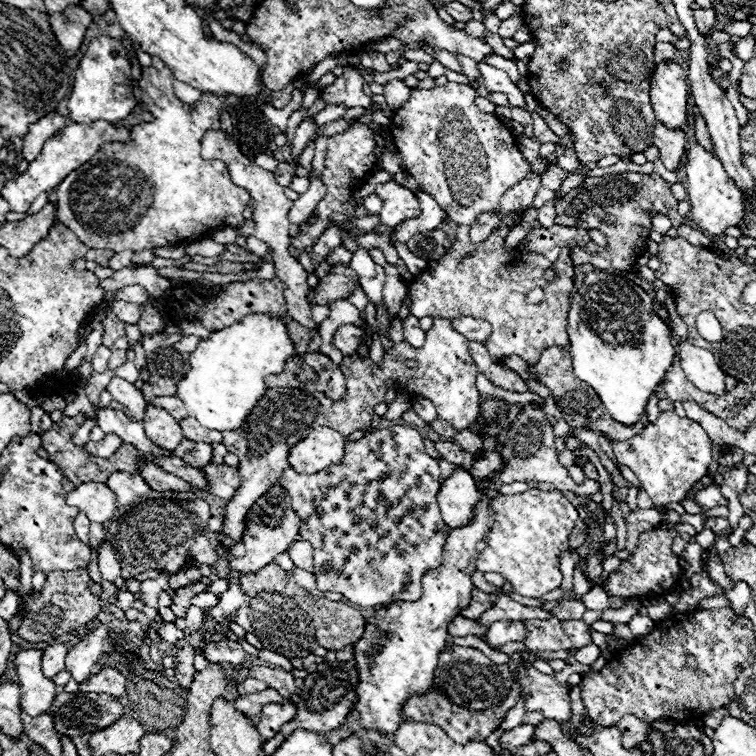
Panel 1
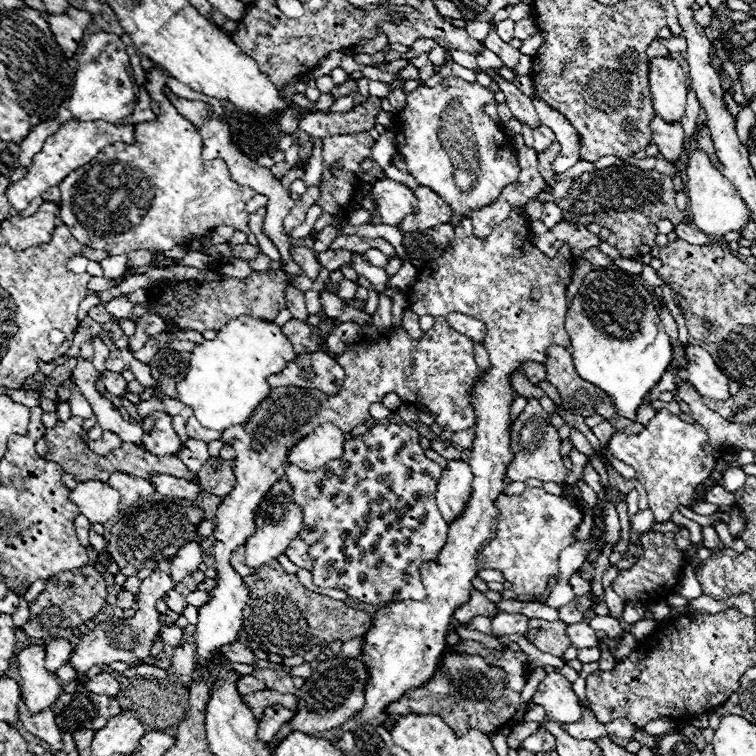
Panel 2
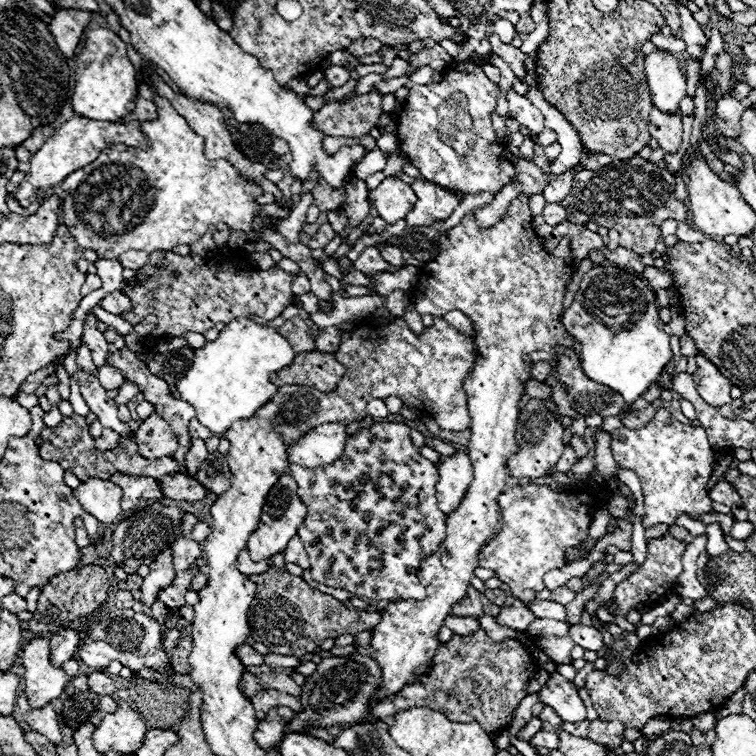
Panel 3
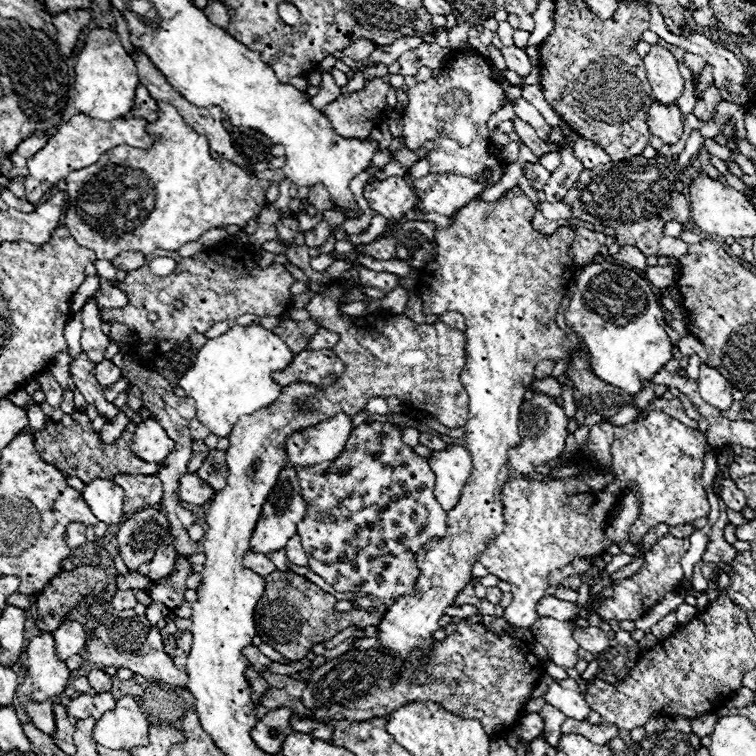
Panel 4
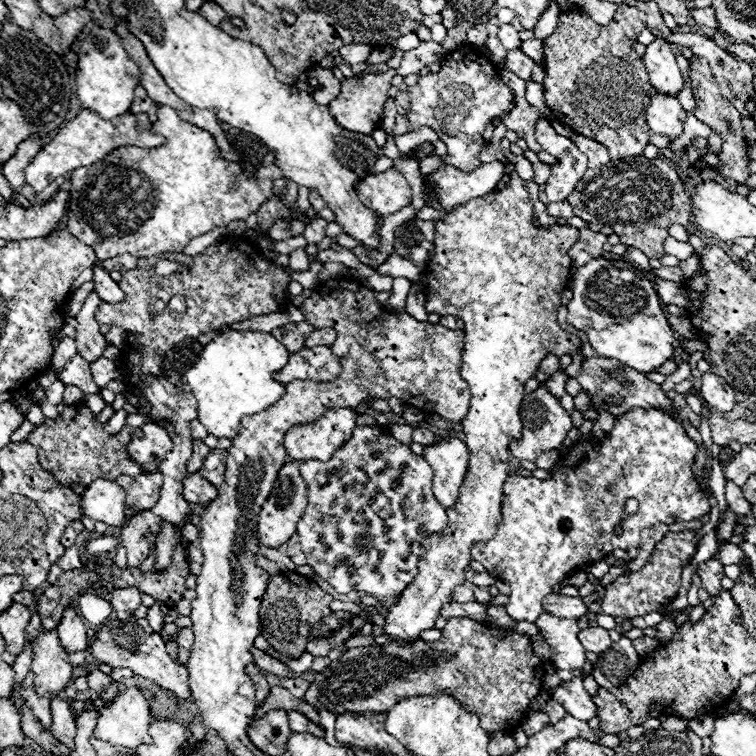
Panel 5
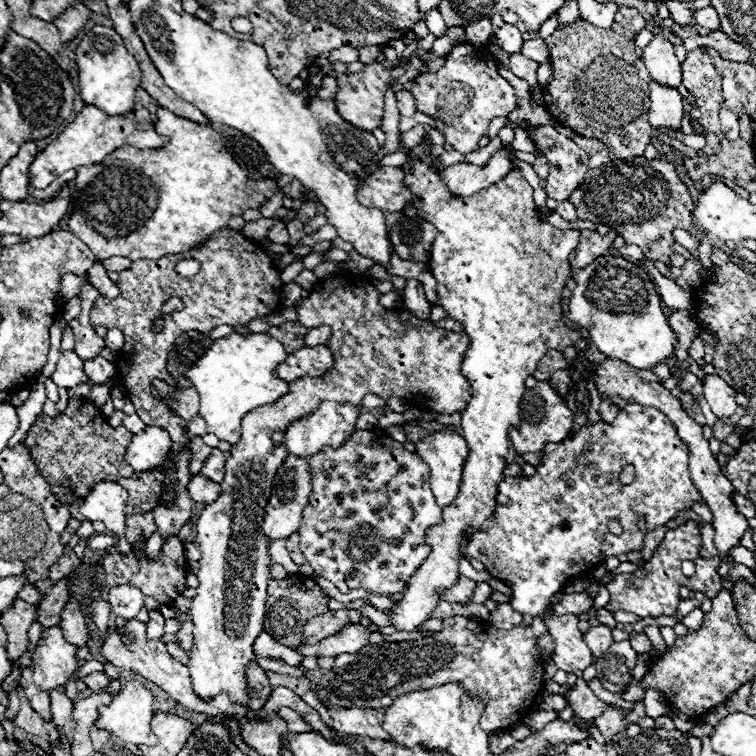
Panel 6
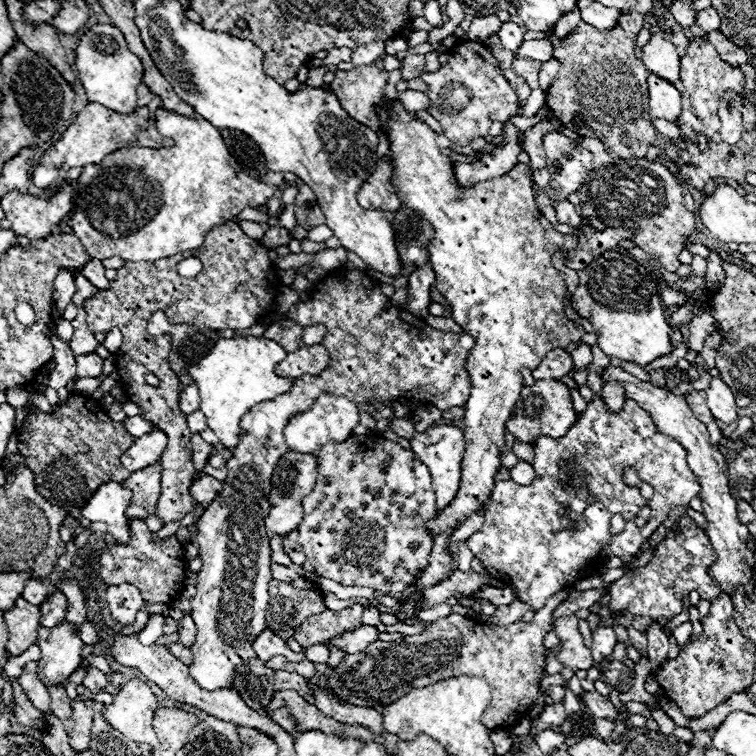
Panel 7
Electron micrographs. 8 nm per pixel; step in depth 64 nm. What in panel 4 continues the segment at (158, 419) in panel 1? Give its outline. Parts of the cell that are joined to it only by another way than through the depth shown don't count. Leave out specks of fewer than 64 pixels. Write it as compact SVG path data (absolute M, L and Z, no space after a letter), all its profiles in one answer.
M148 418L146 422L140 422L136 426L130 448L140 460L158 464L174 450L174 442L168 438L166 430L160 426L158 420Z

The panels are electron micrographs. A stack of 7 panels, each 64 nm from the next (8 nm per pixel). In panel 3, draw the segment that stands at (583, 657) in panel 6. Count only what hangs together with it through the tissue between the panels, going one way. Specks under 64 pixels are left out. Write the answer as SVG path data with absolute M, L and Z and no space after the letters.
M536 618L532 622L532 626L528 626L530 638L558 666L572 664L570 652L576 644L572 642L572 638L568 638L568 630L570 630L568 622L556 622L556 620L548 620L548 618Z

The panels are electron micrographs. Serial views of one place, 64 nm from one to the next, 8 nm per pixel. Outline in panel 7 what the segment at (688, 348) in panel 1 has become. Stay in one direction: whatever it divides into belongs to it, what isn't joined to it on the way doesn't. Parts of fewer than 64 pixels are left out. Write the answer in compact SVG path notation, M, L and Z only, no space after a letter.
M712 378L710 388L706 390L706 402L716 420L720 420L724 424L732 424L738 418L736 398L734 398L732 390L720 378Z

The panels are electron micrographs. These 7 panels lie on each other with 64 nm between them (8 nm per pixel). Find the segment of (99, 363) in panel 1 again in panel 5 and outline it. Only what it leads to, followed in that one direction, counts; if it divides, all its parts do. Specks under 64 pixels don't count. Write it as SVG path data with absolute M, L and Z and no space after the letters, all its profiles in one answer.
M94 290L86 296L82 310L76 314L76 348L86 362L94 362L108 348L106 338L98 330L100 324L94 320L94 312L98 304L100 304L100 296Z

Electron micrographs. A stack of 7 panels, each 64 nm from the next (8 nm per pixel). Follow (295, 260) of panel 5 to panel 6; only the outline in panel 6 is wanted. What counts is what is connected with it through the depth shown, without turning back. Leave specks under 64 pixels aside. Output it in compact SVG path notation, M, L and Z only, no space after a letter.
M298 260L298 262L292 262L290 266L286 266L286 268L284 268L282 282L284 282L284 284L292 282L292 280L294 280L294 278L296 278L296 276L302 272L302 270L304 270L304 266L302 266L302 262L300 262L300 260Z

